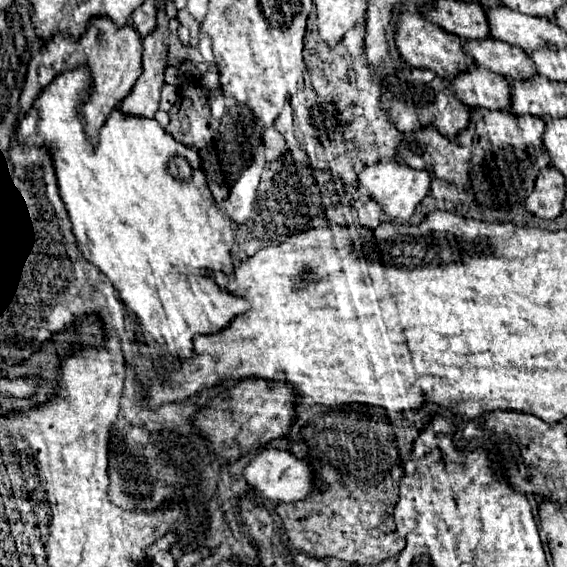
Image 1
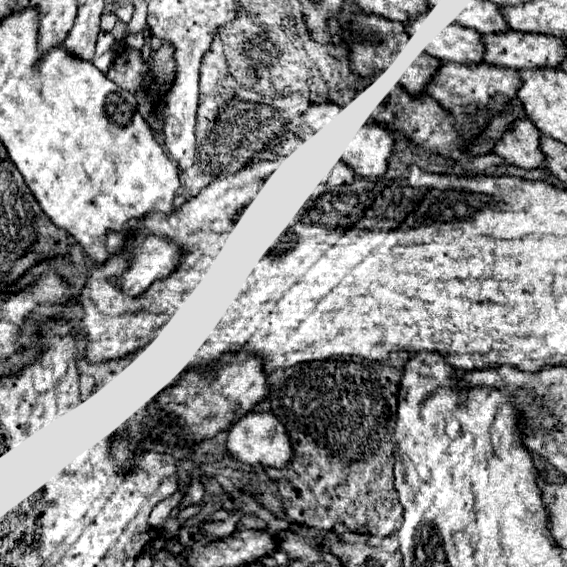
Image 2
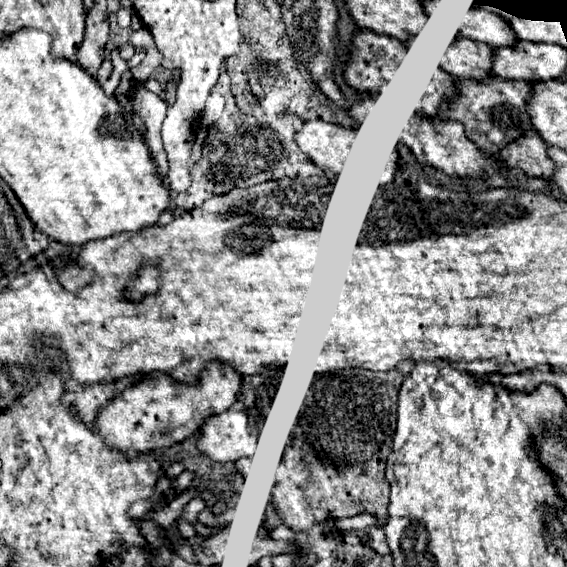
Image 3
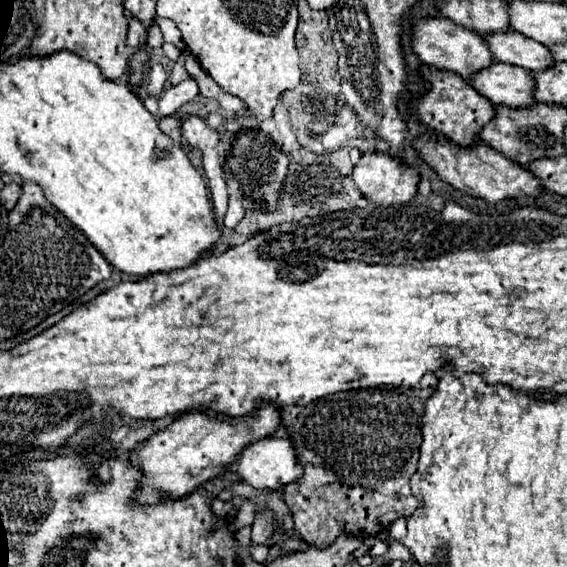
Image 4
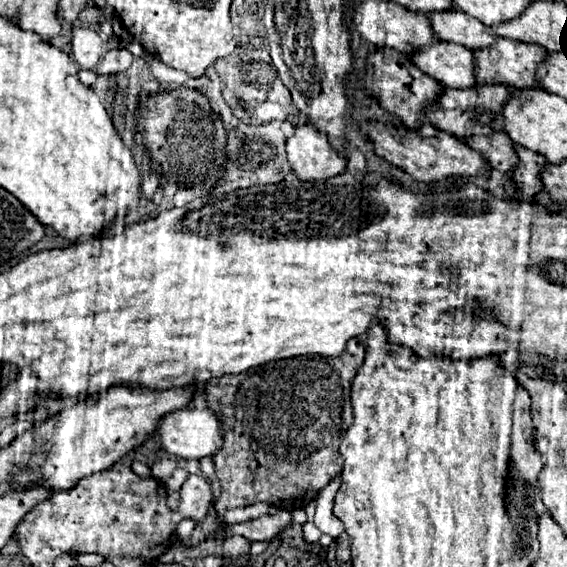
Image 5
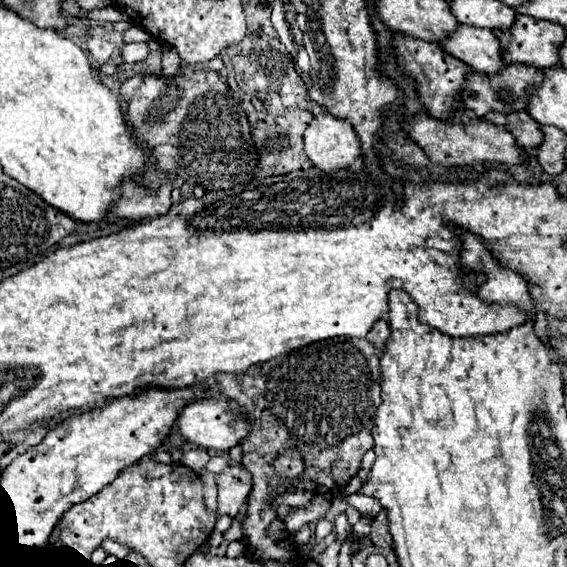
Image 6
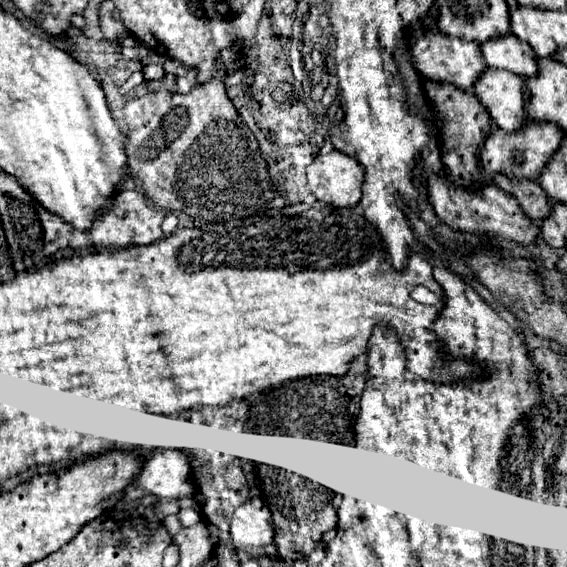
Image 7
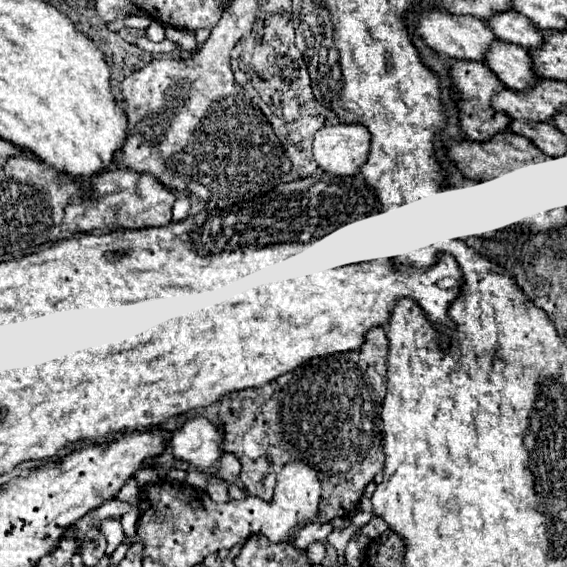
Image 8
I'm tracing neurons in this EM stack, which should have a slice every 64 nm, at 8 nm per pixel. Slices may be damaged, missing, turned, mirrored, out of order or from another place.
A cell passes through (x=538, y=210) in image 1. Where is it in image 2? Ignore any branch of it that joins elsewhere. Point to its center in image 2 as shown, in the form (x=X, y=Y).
(x=520, y=148)

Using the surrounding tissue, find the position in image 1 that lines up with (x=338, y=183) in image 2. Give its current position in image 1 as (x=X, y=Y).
(x=366, y=222)

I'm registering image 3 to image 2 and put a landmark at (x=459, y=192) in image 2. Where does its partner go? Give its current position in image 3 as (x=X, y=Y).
(x=462, y=201)

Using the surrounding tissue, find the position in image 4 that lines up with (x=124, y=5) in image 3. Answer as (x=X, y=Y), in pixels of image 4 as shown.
(x=172, y=35)

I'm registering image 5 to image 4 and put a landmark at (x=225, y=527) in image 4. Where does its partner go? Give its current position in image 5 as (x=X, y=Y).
(x=151, y=497)

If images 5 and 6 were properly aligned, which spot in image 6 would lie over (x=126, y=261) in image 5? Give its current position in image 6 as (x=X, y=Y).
(x=149, y=255)

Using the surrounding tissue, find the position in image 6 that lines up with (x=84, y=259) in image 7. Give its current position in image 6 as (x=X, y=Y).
(x=90, y=241)

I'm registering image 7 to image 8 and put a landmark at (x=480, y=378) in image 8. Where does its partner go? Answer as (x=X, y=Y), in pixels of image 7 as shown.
(x=453, y=395)

